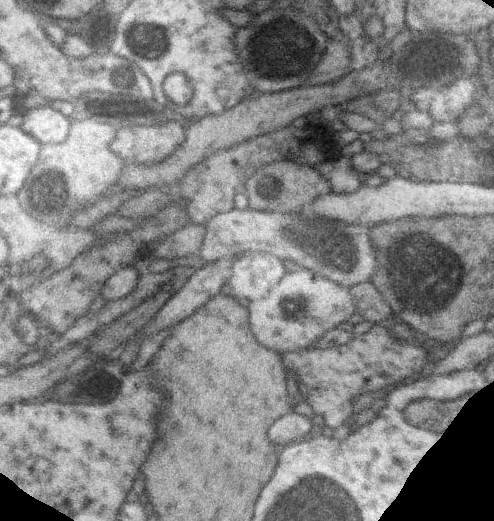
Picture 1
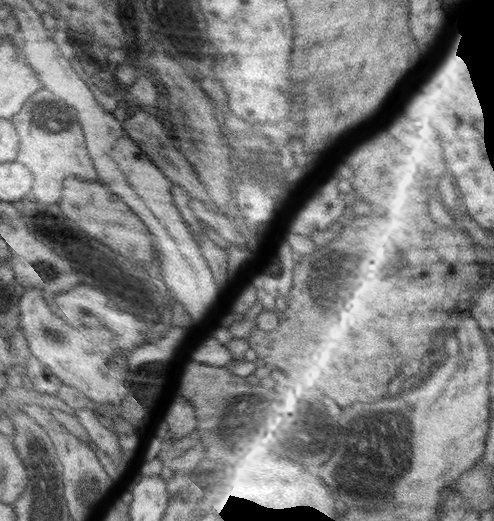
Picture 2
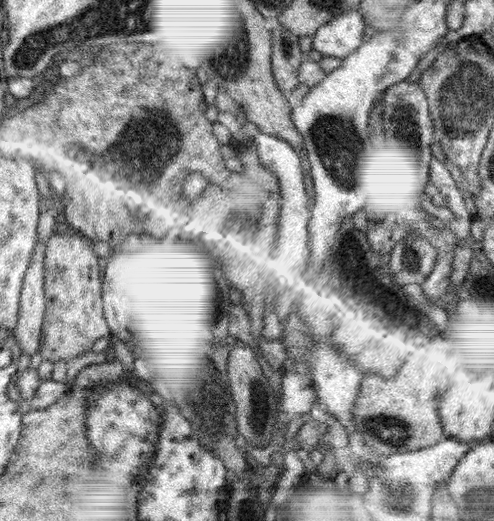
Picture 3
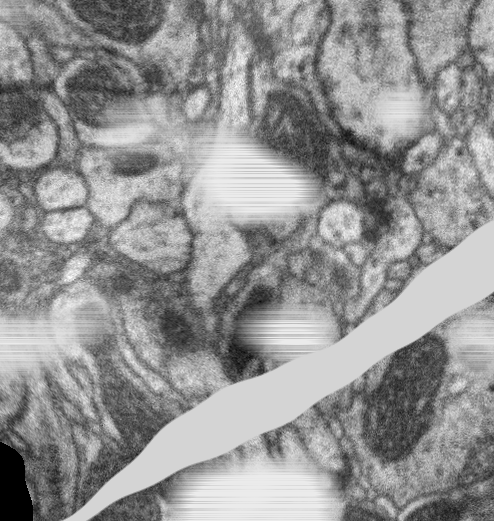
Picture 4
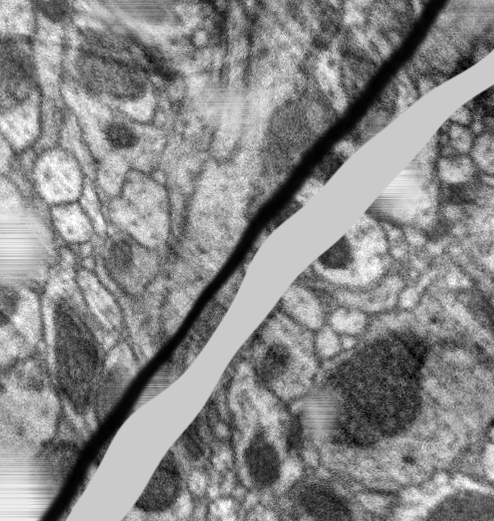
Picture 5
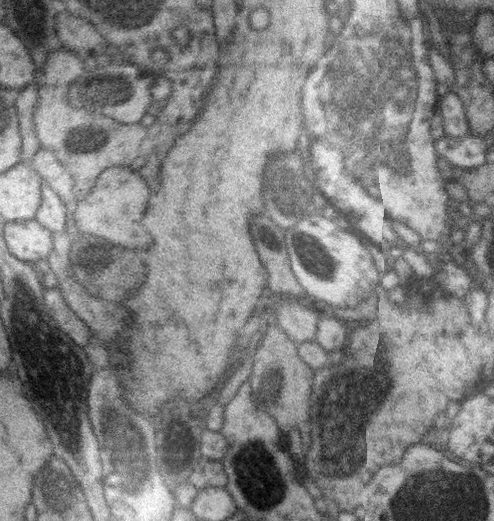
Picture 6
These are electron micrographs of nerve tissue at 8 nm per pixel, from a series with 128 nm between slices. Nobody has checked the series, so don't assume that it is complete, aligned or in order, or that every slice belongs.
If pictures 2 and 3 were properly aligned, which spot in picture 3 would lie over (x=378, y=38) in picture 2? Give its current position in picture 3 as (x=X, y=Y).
(x=58, y=445)

